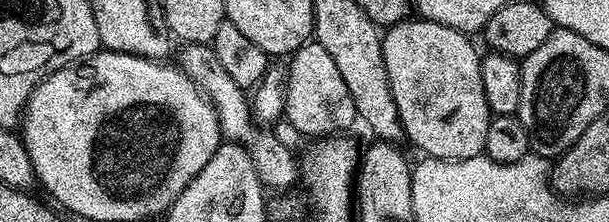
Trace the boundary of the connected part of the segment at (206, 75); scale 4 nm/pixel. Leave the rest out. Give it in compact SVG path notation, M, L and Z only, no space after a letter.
M183 45L180 48L178 68L182 69L184 75L194 83L202 92L204 97L210 101L215 108L215 114L219 120L219 132L228 142L236 145L242 145L247 150L247 154L253 159L253 165L259 176L259 180L264 186L271 191L291 191L294 185L301 177L301 167L297 162L297 157L287 150L287 145L275 133L270 133L270 128L264 127L256 122L252 111L251 102L248 94L241 88L237 87L237 83L233 83L233 79L229 79L229 74L225 72L225 67L221 67L221 63L217 63L217 55L211 45Z

